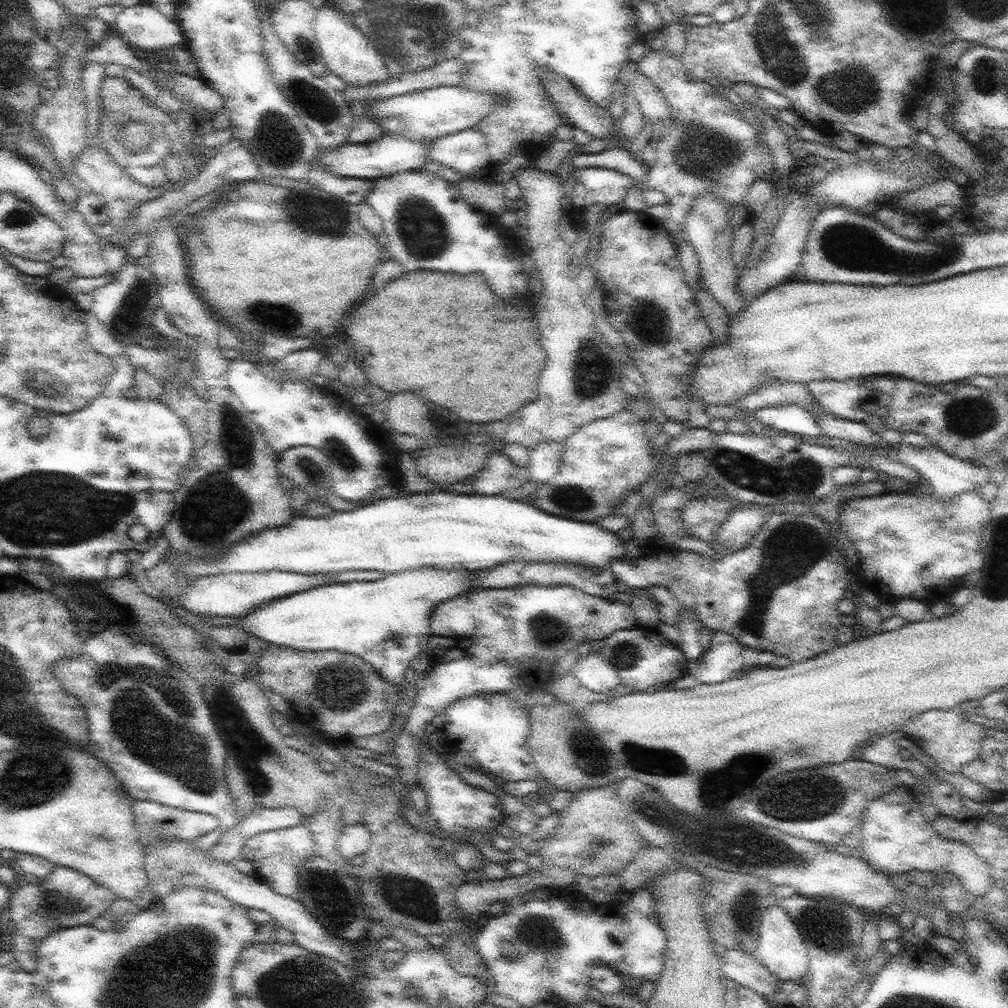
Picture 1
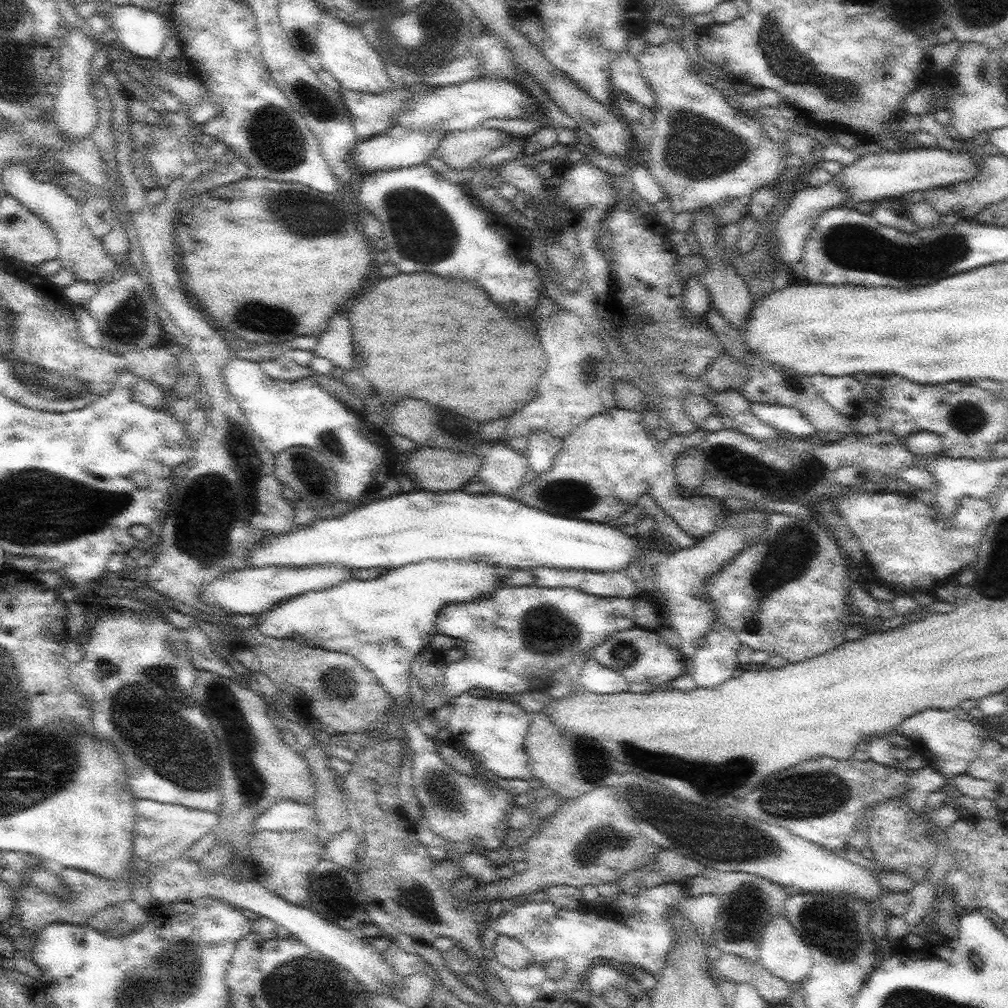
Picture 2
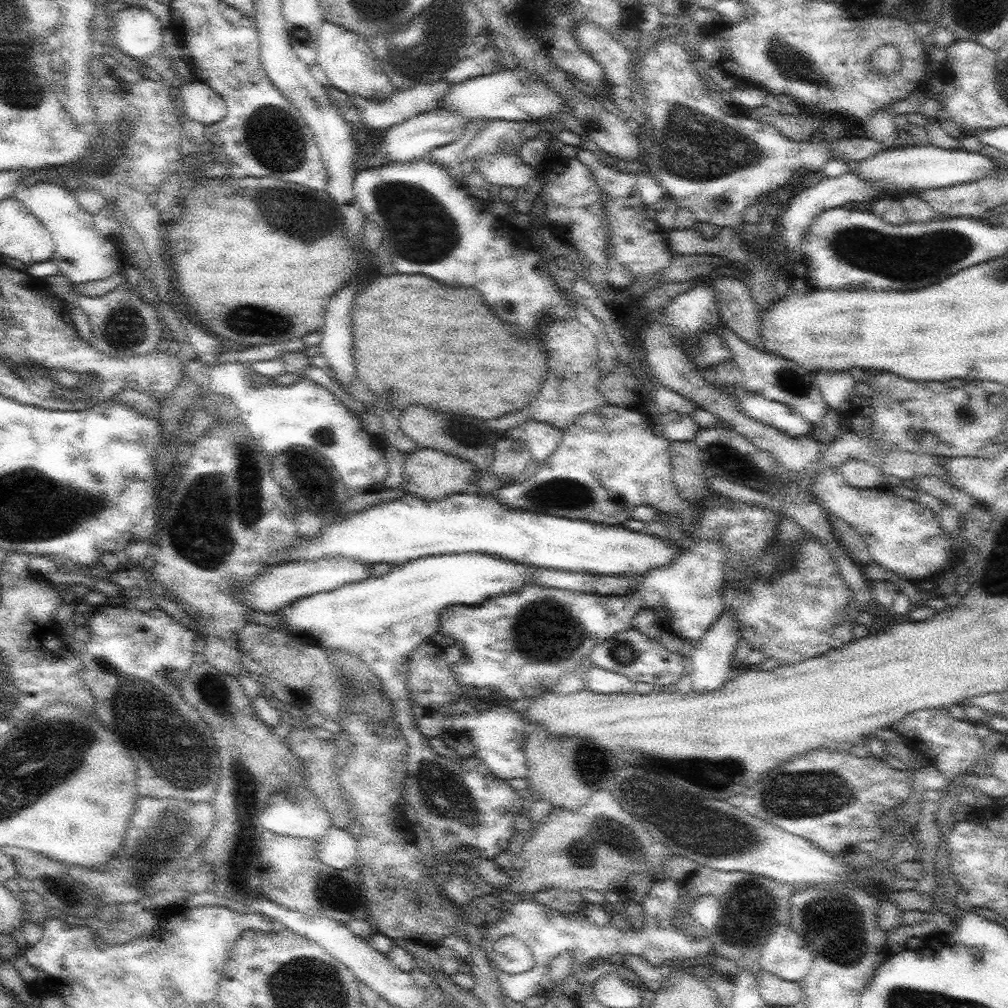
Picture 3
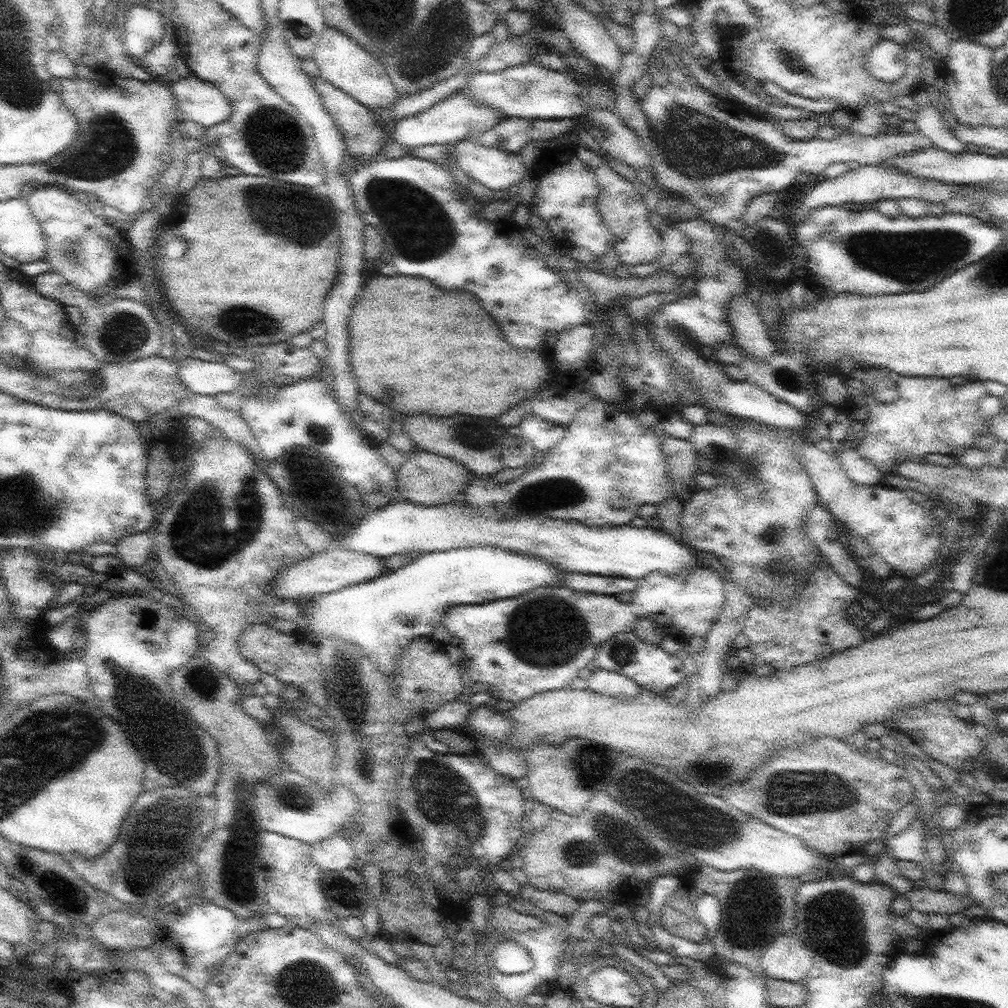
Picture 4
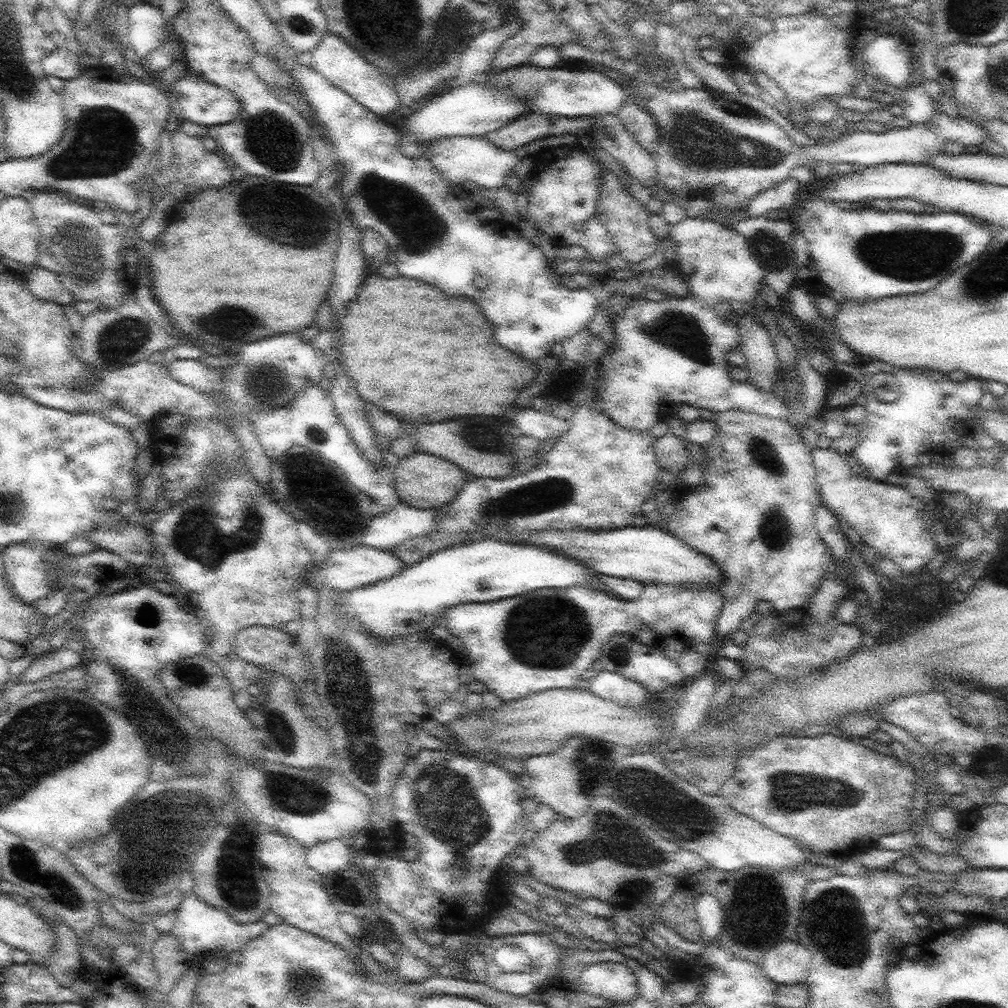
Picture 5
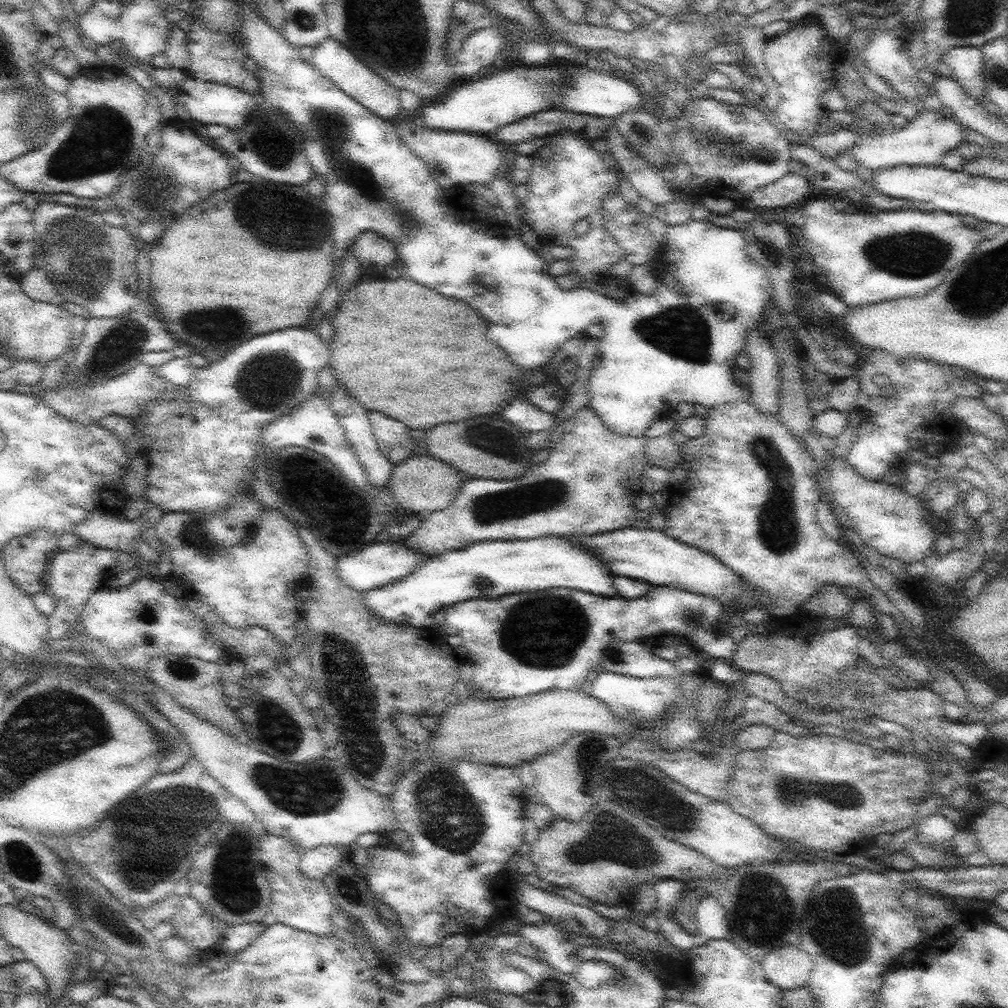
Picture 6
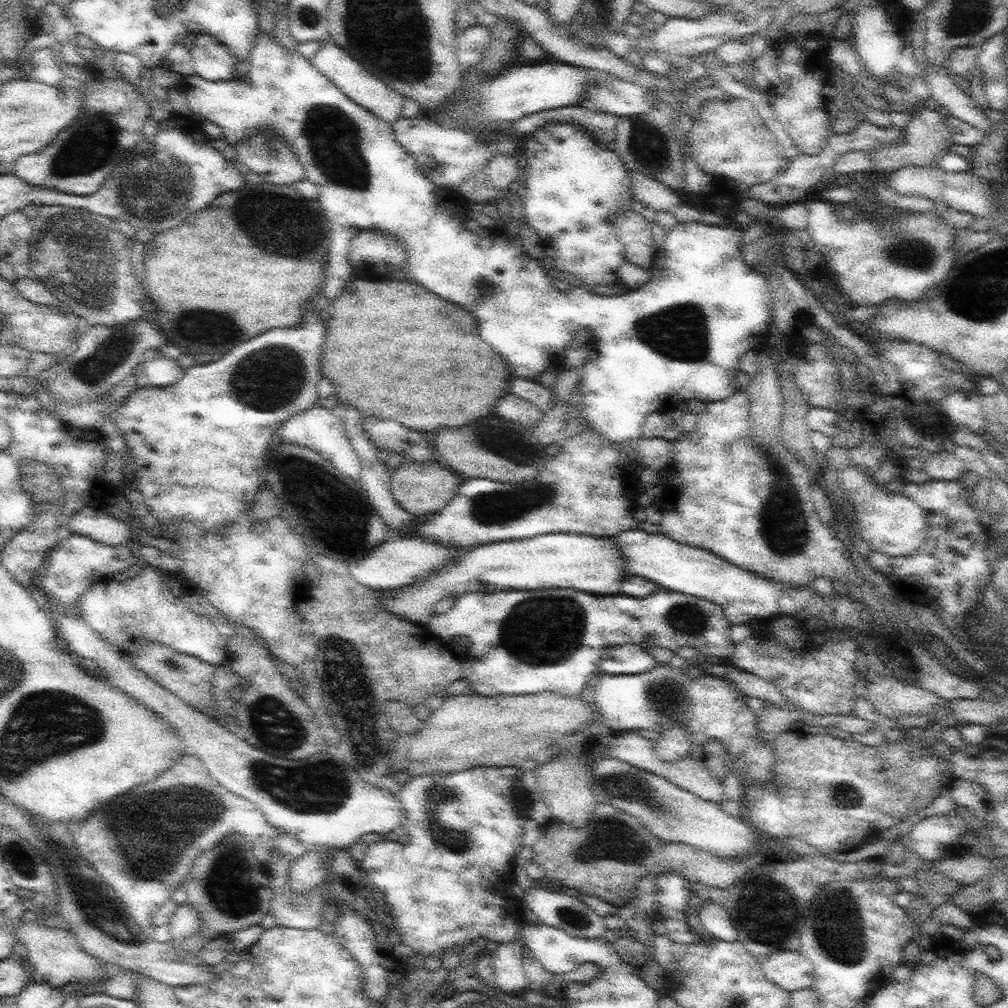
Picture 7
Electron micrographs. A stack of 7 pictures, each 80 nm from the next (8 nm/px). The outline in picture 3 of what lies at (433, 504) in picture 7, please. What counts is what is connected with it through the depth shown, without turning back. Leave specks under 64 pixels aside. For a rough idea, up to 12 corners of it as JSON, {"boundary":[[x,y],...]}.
{"boundary":[[444,452],[408,456],[399,493],[440,500],[470,491],[469,460]]}

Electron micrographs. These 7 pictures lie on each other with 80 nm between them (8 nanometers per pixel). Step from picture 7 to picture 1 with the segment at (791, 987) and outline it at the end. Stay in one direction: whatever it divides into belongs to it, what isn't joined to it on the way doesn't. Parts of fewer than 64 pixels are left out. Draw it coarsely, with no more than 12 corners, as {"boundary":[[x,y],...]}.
{"boundary":[[783,904],[760,916],[757,957],[804,983],[809,952]]}

